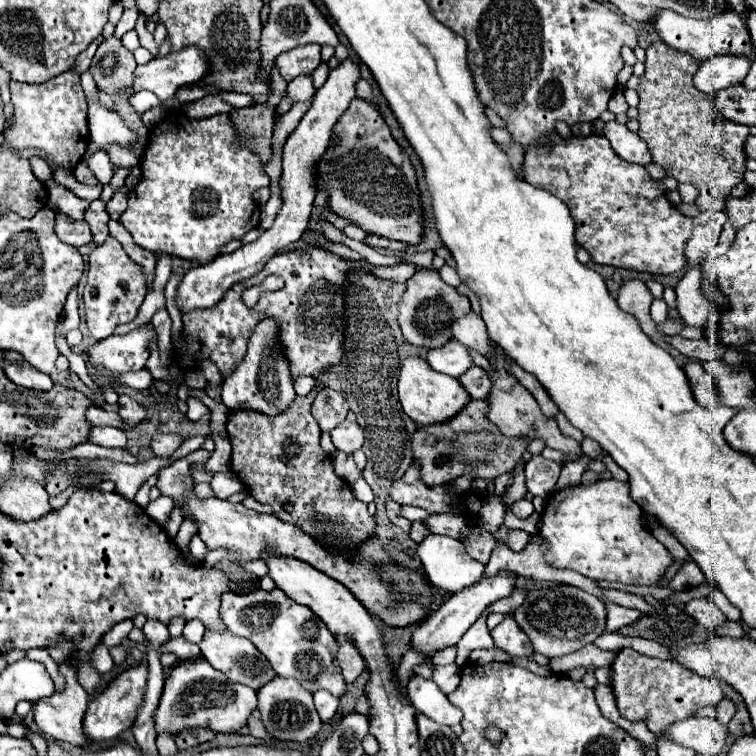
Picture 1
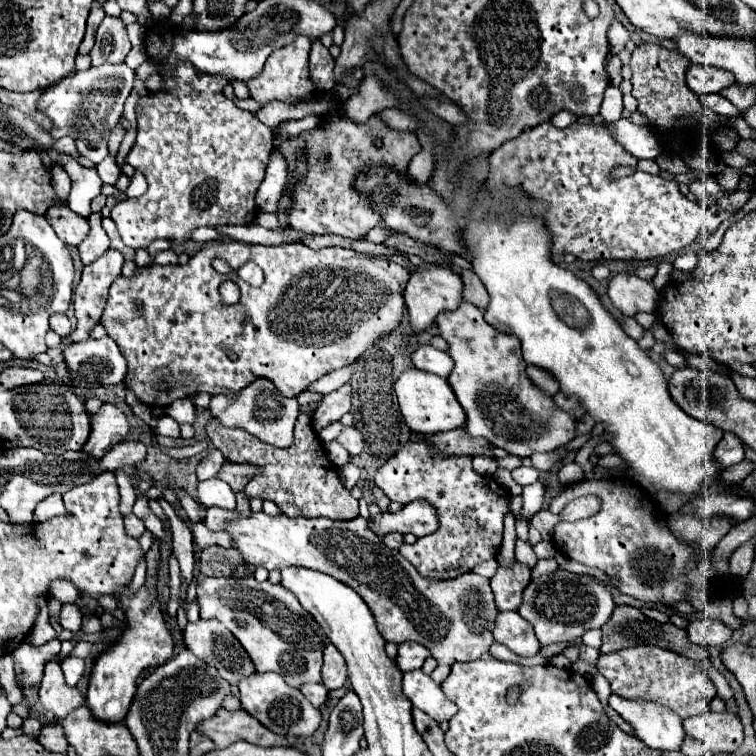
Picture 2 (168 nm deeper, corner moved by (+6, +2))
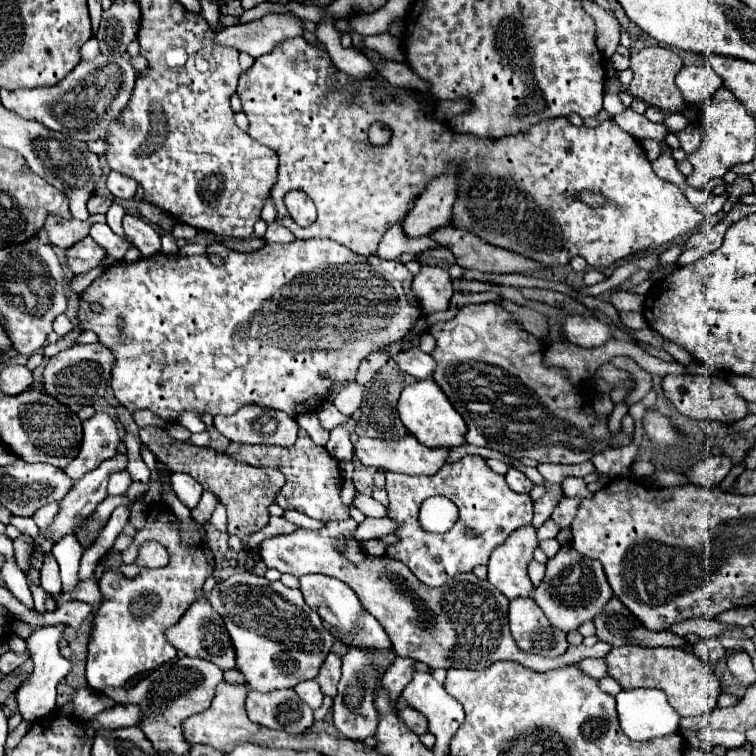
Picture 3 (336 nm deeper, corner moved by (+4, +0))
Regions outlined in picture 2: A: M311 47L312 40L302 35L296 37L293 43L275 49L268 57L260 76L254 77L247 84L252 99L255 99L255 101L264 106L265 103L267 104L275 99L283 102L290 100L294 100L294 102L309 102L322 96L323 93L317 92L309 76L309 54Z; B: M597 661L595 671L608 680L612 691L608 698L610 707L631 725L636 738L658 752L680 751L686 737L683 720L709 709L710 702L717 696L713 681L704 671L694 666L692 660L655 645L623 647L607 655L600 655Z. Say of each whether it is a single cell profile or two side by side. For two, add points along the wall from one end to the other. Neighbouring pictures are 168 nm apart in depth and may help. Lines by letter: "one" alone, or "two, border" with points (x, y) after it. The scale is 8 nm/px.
A: one
B: two, border (612, 693), (630, 700), (643, 699), (652, 701), (669, 708), (683, 719)

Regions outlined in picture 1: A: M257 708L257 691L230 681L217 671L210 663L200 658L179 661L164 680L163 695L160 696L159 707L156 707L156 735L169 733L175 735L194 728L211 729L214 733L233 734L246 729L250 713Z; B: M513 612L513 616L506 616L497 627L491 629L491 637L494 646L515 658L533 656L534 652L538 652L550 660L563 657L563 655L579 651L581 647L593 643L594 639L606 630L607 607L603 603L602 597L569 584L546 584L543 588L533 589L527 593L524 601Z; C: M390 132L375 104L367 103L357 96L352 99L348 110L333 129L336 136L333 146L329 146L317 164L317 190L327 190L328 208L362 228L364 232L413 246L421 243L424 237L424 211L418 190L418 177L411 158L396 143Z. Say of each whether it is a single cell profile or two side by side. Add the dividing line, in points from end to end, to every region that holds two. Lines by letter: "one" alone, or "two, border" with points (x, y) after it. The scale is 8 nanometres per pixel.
A: one
B: two, border (513, 616), (529, 639), (534, 651)
C: one

